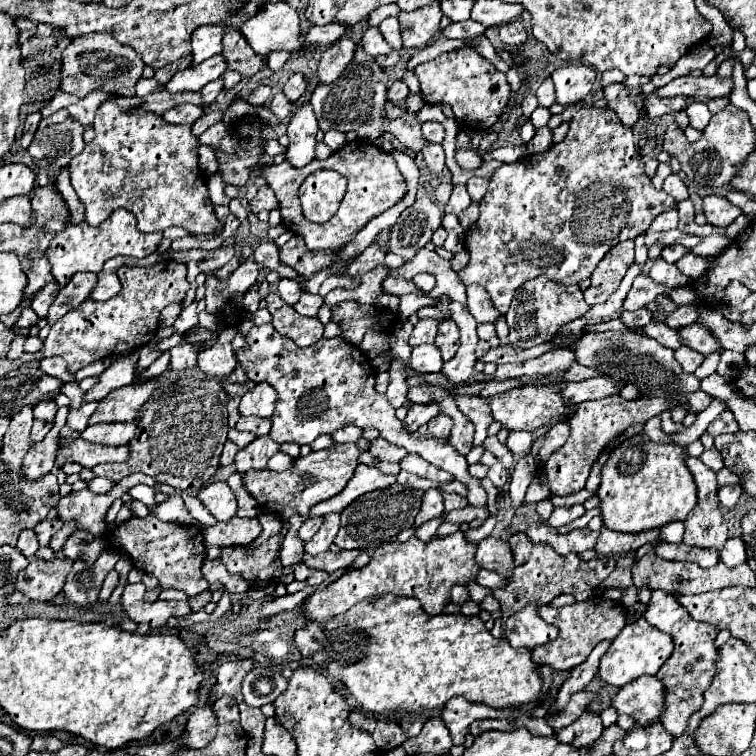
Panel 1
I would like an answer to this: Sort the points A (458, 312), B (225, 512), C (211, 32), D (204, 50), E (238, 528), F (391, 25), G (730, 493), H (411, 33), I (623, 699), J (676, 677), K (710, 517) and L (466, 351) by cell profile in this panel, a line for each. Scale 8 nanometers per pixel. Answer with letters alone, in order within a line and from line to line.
A L
B
C D
E
F
G
H
I
J
K

